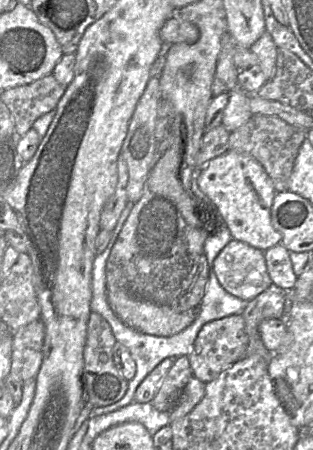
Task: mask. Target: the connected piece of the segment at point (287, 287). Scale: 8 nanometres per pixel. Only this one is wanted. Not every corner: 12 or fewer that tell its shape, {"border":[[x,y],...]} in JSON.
{"border":[[282,243],[264,252],[272,282],[292,291],[297,280]]}

